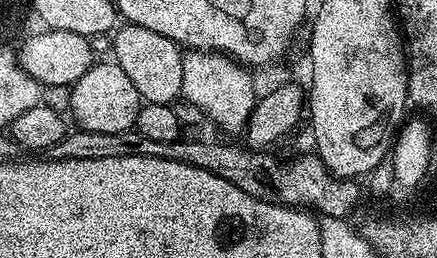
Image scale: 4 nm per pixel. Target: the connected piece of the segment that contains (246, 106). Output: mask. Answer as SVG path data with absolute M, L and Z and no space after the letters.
M188 51L183 54L182 87L183 100L201 109L214 124L228 133L236 133L247 126L258 100L256 85L247 68L239 61L217 55L212 51Z

